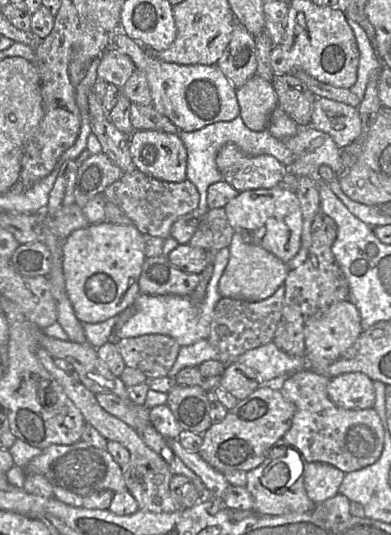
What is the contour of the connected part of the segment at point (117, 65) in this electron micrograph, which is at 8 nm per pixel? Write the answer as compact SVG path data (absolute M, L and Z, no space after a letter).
M108 49L99 57L98 80L122 88L136 67L129 56L117 49Z

